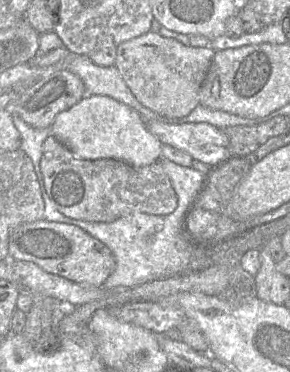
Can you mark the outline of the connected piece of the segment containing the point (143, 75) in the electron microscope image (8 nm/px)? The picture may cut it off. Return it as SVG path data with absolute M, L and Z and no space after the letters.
M154 29L119 44L114 66L135 98L146 108L167 118L187 116L199 104L199 92L215 50L211 47L186 46L165 38Z

